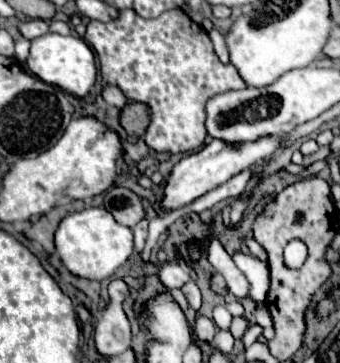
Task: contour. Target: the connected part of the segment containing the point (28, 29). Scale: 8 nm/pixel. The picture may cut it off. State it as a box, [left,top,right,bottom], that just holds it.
[19,19,49,39]

